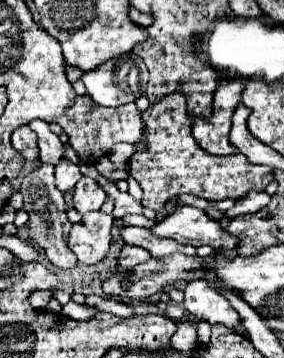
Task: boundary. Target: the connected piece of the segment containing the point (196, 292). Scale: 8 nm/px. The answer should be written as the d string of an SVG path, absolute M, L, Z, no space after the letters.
M192 280L186 284L184 308L196 316L196 320L208 320L210 324L218 322L234 328L240 322L240 316L230 302L206 280Z

